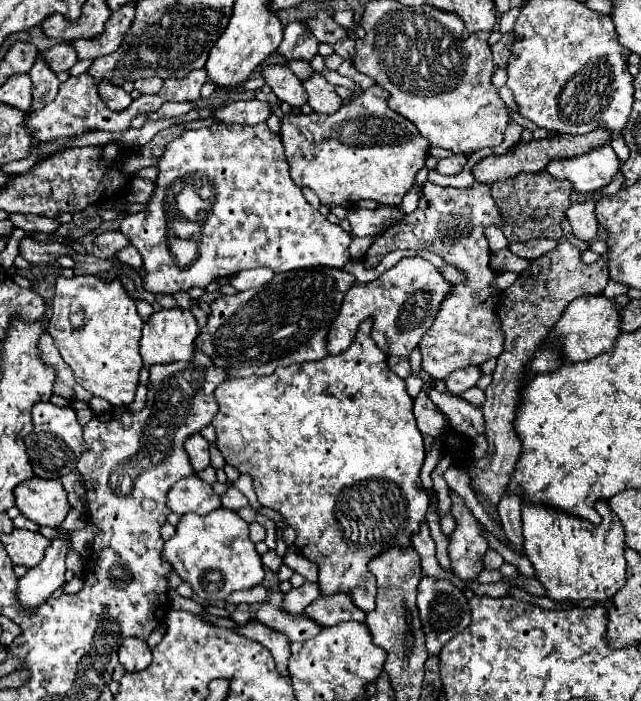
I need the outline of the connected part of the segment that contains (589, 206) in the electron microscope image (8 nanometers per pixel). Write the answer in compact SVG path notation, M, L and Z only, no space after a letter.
M621 176L617 180L613 180L609 186L601 188L601 190L595 190L591 194L587 194L585 200L579 200L579 202L573 202L567 210L567 220L573 228L573 234L579 238L579 240L593 240L597 236L597 228L599 228L599 222L597 222L597 216L595 216L595 204L597 200L605 198L605 196L613 196L619 192L623 180Z

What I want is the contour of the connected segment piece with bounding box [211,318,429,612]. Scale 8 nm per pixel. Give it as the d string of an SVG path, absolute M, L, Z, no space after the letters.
M371 318L363 320L359 324L359 332L353 340L353 344L335 356L327 356L321 362L303 362L303 364L293 364L286 368L278 368L271 376L249 376L249 378L237 378L237 380L225 380L217 390L215 398L219 404L219 412L213 418L213 426L217 430L217 448L221 450L223 458L227 464L235 466L243 474L253 476L253 488L255 494L261 502L261 506L279 510L291 528L297 530L297 548L305 558L315 562L319 566L319 586L321 594L329 596L335 592L347 592L351 594L355 606L361 610L369 612L375 608L375 582L373 574L367 568L367 562L375 558L377 554L385 552L391 546L407 546L411 540L411 534L419 530L419 524L425 520L427 508L429 508L429 496L421 488L421 478L419 470L425 460L425 446L423 446L423 436L417 428L417 420L413 414L413 400L407 394L405 380L399 378L387 364L387 354L373 342L371 338Z

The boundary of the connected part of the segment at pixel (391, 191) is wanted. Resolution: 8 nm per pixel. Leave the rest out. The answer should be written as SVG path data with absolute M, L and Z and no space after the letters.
M371 86L333 114L283 114L281 138L297 186L309 186L321 204L345 206L359 200L401 204L415 174L425 166L429 140L387 106L389 92Z

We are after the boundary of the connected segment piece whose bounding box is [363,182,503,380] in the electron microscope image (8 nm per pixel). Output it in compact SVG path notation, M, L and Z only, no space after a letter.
M425 182L417 210L407 214L395 226L389 226L363 256L363 264L367 268L375 268L383 256L393 250L429 250L467 272L467 282L457 284L457 290L445 298L433 326L419 342L423 370L437 380L443 380L453 370L483 364L503 352L503 332L495 314L501 292L491 288L495 274L489 268L489 244L485 238L485 230L489 226L501 228L501 210L497 210L487 184L475 182L469 188L443 188Z

